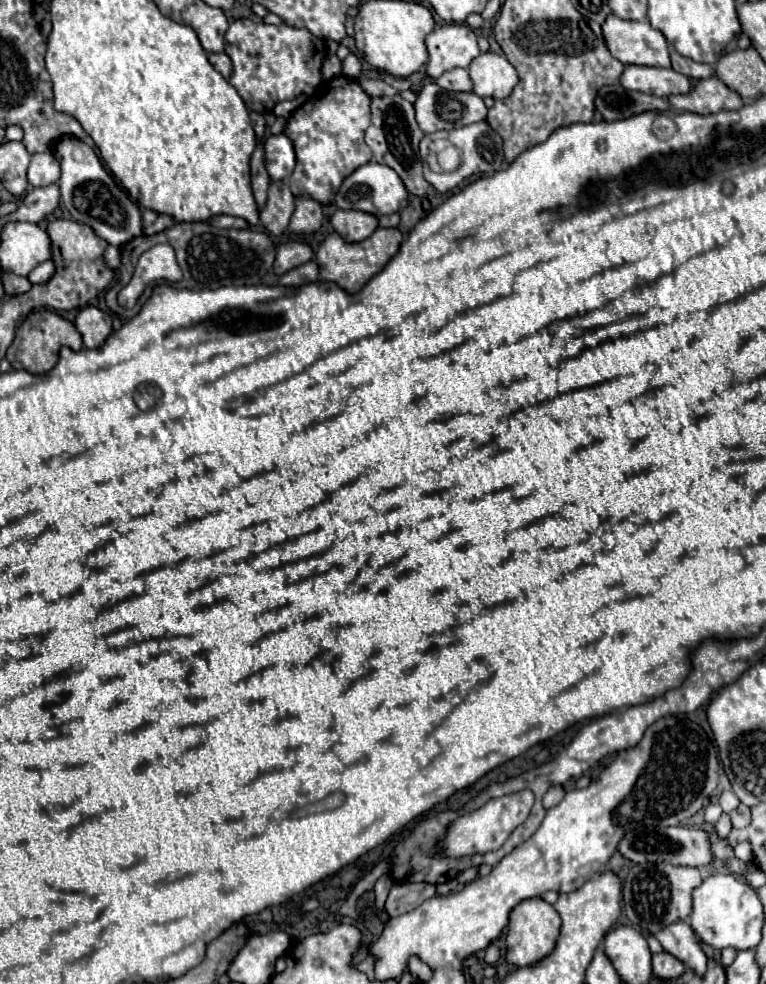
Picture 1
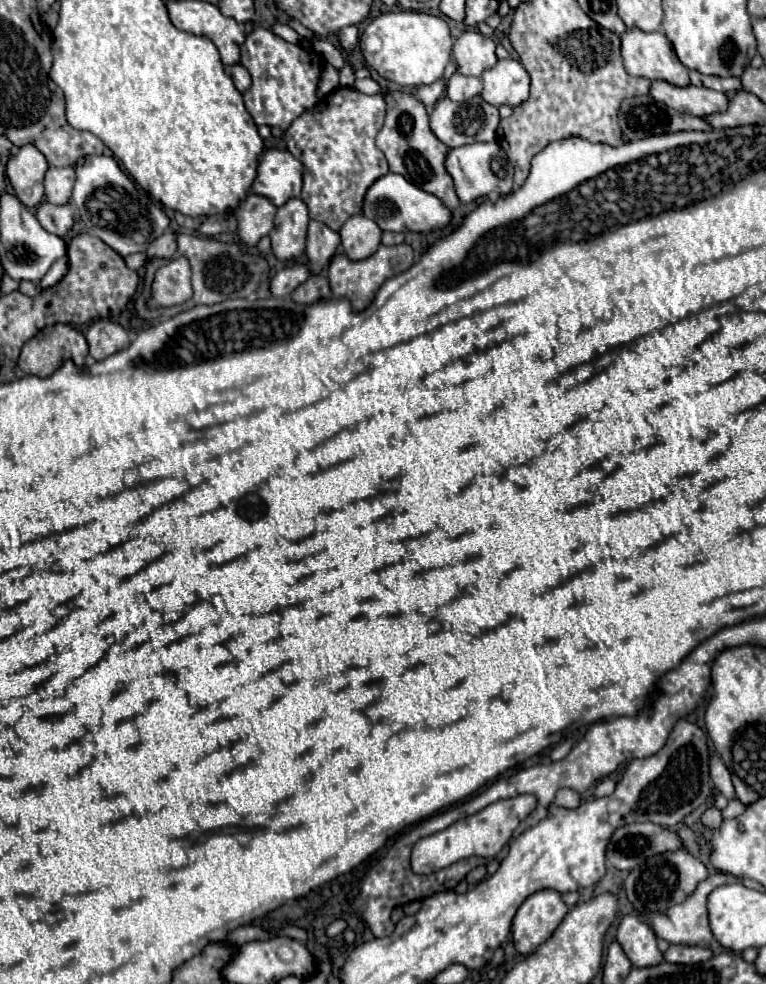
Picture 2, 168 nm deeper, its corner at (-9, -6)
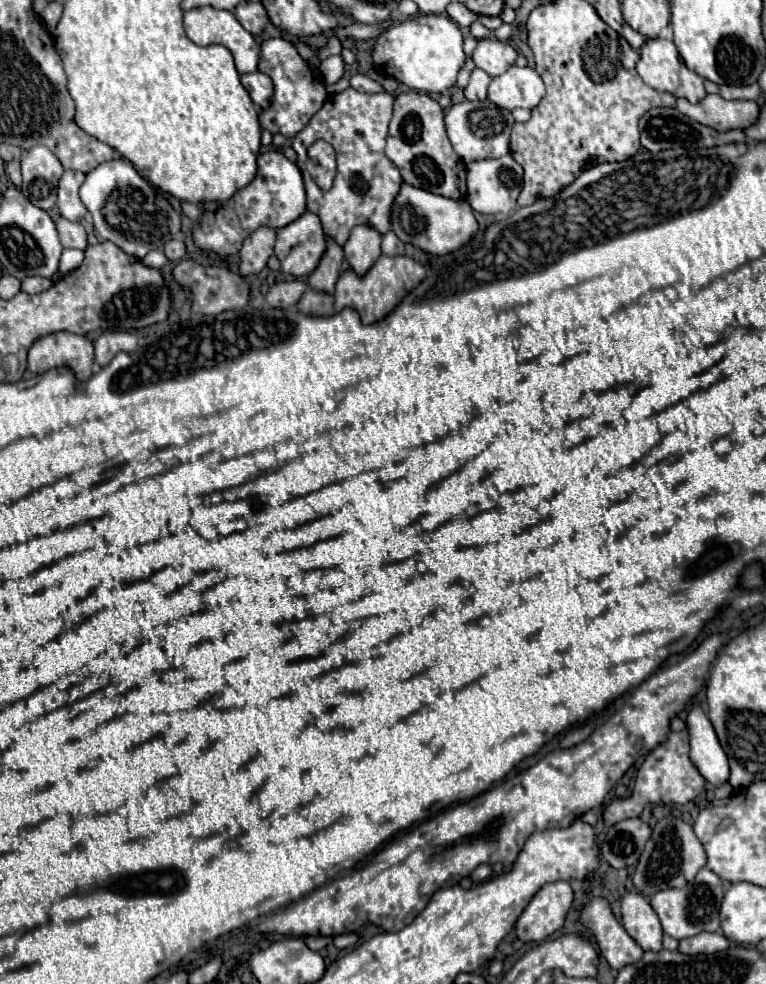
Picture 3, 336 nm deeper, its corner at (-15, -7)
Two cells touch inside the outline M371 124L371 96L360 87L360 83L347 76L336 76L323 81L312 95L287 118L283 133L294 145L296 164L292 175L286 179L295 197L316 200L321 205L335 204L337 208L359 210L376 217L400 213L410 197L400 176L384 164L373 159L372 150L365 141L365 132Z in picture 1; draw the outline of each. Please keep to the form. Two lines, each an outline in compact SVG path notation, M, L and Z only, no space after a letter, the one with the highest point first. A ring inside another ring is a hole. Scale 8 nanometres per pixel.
M336 76L323 81L312 95L287 118L283 133L294 145L296 164L292 175L286 179L295 197L316 200L321 205L335 204L335 196L340 185L354 170L373 161L373 154L365 141L365 132L371 124L371 96L360 87L360 83L347 76Z
M375 160L360 166L349 174L335 196L335 206L341 209L359 210L376 217L387 214L400 213L402 207L408 202L410 195L400 176L384 164L378 164Z

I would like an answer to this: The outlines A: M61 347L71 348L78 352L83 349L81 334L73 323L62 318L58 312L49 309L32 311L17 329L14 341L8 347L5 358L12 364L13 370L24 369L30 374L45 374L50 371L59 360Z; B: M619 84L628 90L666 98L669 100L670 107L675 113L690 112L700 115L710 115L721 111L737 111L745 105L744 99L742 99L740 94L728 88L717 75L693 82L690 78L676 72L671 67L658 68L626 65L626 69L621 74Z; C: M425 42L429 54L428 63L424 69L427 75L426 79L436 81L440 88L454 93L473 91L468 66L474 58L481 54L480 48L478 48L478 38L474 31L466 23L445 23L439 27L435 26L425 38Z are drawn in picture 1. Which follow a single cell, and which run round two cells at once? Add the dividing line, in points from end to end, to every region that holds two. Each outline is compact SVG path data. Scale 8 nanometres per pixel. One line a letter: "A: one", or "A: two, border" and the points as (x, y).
A: one
B: two, border (695, 82), (687, 93), (672, 94), (667, 99)
C: two, border (467, 69), (464, 67), (452, 67), (444, 71), (436, 80)

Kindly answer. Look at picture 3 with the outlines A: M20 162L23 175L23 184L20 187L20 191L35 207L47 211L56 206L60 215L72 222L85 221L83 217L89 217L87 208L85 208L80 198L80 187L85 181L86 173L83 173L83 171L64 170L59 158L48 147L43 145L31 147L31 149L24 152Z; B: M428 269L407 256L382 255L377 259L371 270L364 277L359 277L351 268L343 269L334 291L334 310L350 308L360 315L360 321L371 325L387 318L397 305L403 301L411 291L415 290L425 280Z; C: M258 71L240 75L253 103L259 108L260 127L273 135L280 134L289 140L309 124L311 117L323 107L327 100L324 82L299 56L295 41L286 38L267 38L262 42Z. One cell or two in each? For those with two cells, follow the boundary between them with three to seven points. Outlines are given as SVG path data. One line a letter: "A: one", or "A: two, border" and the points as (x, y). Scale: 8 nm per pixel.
A: two, border (64, 170), (57, 184), (56, 205)
B: one
C: two, border (258, 70), (264, 72), (270, 78), (273, 86), (273, 94), (268, 106), (259, 110)

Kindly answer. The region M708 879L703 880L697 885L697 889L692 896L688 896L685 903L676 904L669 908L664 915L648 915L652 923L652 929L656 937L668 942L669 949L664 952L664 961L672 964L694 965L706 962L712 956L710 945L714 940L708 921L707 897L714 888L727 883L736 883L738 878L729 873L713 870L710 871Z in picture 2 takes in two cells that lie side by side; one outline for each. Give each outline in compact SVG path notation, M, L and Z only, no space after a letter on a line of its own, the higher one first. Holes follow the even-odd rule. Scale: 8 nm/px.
M713 870L710 871L708 879L703 880L697 885L697 889L692 896L688 896L685 903L676 904L676 906L669 908L664 915L648 915L652 923L652 929L656 937L659 937L670 945L685 945L693 947L710 948L712 940L714 940L711 933L708 921L707 897L714 888L727 883L736 883L738 878L729 873Z
M669 945L669 949L664 952L664 961L672 964L700 964L711 958L711 951L710 948Z

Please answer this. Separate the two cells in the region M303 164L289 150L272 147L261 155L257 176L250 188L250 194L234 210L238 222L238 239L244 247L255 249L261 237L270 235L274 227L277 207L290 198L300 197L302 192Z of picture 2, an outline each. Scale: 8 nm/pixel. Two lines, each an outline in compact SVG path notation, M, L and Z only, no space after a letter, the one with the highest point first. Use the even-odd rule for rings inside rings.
M272 147L261 155L250 191L266 196L280 207L302 192L303 164L289 150Z
M250 191L246 199L234 210L234 217L238 222L237 236L244 247L255 249L261 237L270 235L277 207L266 196Z

